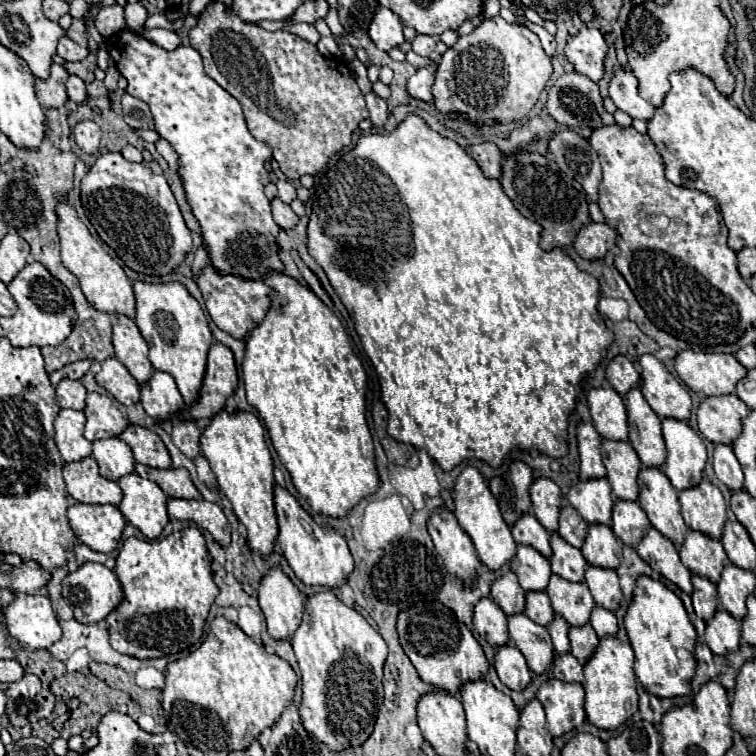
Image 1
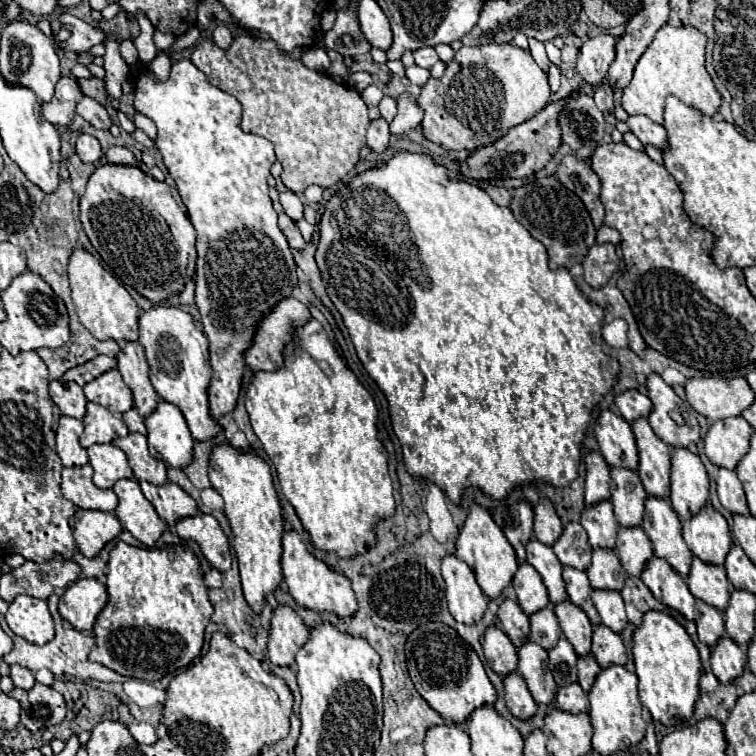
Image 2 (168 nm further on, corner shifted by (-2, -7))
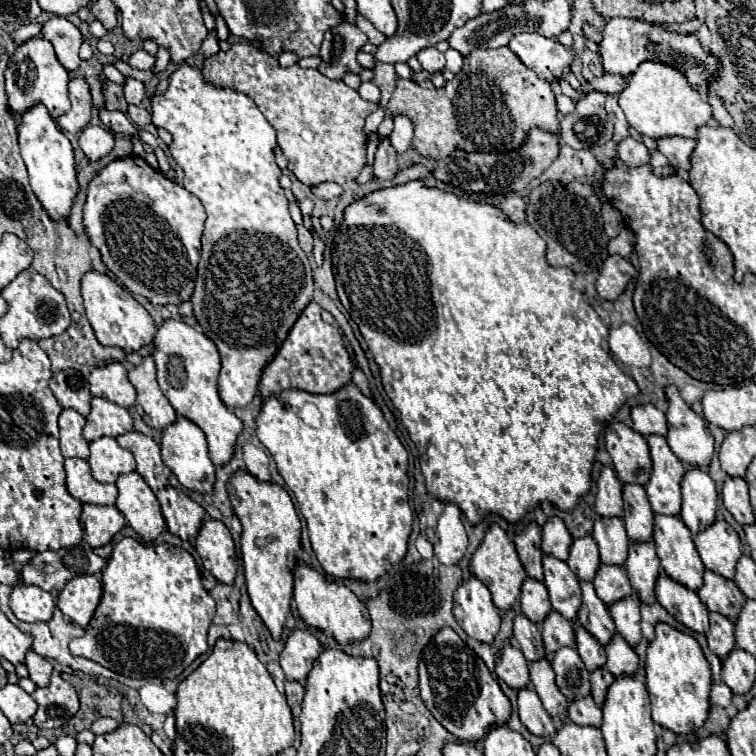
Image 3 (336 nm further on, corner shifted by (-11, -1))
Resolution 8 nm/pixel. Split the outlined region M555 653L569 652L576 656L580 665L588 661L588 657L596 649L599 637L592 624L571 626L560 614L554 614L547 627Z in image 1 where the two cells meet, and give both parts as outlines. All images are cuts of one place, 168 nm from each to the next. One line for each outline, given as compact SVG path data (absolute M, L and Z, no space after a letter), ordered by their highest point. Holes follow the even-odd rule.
M554 614L547 627L555 653L565 653L571 650L569 641L569 624L560 614Z
M590 623L581 626L569 625L569 641L570 653L576 656L580 665L584 665L585 661L588 661L589 655L593 653L593 649L596 649L599 637Z

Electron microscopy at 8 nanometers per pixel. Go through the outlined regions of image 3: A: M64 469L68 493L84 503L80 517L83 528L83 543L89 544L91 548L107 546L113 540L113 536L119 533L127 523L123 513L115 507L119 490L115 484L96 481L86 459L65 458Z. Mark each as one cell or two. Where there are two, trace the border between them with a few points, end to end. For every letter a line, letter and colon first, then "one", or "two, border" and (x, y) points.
A: two, border (84, 504), (93, 503), (114, 506)

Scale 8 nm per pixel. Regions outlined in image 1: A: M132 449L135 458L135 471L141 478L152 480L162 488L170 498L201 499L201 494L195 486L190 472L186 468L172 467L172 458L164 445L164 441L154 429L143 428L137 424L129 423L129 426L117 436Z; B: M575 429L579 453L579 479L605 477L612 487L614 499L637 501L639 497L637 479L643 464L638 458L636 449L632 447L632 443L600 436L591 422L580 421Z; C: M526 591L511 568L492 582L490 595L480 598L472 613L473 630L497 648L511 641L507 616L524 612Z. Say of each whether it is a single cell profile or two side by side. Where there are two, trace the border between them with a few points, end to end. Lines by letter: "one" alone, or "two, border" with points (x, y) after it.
A: two, border (135, 463), (143, 463), (151, 467), (171, 467)
B: two, border (603, 437), (600, 440), (600, 455), (605, 468), (605, 476)
C: two, border (488, 596), (497, 605), (507, 615)

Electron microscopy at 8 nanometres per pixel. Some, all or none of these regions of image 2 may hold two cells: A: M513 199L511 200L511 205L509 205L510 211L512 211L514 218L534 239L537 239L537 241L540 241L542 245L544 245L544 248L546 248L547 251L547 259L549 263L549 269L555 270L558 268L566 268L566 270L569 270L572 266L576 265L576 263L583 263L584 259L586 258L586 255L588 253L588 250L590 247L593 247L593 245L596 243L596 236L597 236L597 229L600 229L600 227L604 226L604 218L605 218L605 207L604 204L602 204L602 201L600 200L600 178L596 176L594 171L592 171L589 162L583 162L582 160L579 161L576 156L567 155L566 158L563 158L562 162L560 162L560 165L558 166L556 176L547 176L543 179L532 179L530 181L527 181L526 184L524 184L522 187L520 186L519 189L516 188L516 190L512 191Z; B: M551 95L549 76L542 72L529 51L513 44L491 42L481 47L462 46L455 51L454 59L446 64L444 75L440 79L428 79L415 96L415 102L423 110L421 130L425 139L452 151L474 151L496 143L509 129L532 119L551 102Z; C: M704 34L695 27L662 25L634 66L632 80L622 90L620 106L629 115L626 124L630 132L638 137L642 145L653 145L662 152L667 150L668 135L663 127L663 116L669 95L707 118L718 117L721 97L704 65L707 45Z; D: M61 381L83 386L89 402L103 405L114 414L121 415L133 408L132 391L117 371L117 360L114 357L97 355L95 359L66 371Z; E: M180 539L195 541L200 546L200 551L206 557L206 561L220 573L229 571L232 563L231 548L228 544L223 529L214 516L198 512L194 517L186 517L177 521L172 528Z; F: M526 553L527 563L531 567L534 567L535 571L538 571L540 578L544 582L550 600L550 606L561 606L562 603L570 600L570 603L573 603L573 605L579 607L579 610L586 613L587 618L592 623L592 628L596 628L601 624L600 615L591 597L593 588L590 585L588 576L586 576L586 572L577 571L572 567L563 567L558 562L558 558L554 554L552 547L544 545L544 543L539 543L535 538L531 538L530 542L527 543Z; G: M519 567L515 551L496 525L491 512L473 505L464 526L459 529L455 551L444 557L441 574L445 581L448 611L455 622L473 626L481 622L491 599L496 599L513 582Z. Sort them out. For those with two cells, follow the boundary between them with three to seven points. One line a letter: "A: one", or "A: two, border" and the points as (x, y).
A: two, border (554, 177), (578, 197), (585, 206), (591, 223), (596, 229)
B: one
C: two, border (629, 116), (643, 114), (653, 122), (662, 125)
D: two, border (116, 368), (110, 368), (102, 372), (83, 386)
E: one
F: two, border (563, 567), (561, 574), (568, 599)
G: two, border (454, 553), (470, 569), (483, 594), (489, 599)

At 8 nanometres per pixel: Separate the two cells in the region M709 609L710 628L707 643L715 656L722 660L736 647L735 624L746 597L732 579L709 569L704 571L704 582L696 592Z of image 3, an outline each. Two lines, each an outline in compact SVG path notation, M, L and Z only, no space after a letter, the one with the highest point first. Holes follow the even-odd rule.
M709 569L704 571L703 585L696 593L710 612L721 613L733 622L737 620L746 602L746 597L734 580L722 577Z
M709 613L710 628L706 634L707 643L715 656L722 660L736 647L735 624L721 613Z

